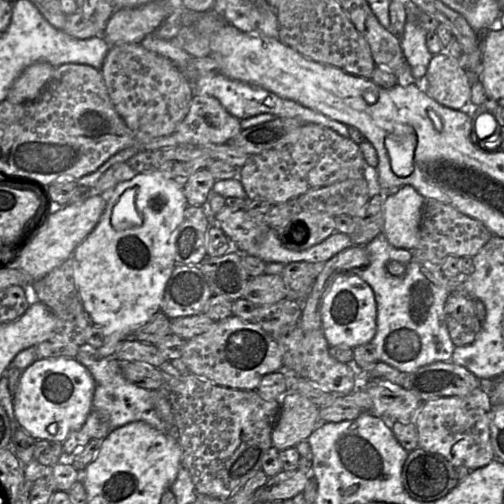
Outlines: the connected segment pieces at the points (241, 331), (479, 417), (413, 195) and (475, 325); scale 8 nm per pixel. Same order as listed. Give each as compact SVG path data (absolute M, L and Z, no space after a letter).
M233 315L214 322L207 331L187 340L181 359L191 374L236 390L257 391L263 376L284 371L278 342L257 323Z
M486 383L466 396L441 397L423 402L413 418L418 432L418 447L442 455L453 467L463 466L471 471L482 468L495 458L490 437L491 418L492 403Z
M410 185L383 194L383 233L395 248L414 250L420 240L425 198Z
M451 293L444 306L446 325L455 347L471 344L481 330L474 301L464 293Z

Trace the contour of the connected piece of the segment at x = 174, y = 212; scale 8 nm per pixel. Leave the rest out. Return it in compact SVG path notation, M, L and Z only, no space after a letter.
M139 173L129 181L119 182L107 195L106 206L93 231L76 247L73 253L74 260L74 281L80 301L84 310L89 315L91 322L95 326L100 326L104 332L104 344L96 350L96 355L100 358L113 356L117 345L121 341L128 341L125 338L134 334L135 330L147 323L157 312L160 311L166 284L178 265L175 261L175 242L177 229L183 221L184 211L188 202L183 190L183 183L173 178L166 177L160 173Z

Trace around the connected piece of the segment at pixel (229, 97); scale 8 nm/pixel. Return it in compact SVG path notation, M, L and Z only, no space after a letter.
M222 73L213 76L200 76L192 80L195 94L203 94L216 98L223 107L239 120L250 118L261 113L274 114L283 118L298 118L305 123L314 123L332 129L343 137L349 137L348 127L319 112L302 106L301 104L282 98L270 91L252 84L231 79Z

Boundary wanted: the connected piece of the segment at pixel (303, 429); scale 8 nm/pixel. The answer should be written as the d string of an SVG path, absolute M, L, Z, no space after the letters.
M286 393L281 398L277 421L271 434L272 446L278 451L307 441L319 419L319 408L298 393Z

